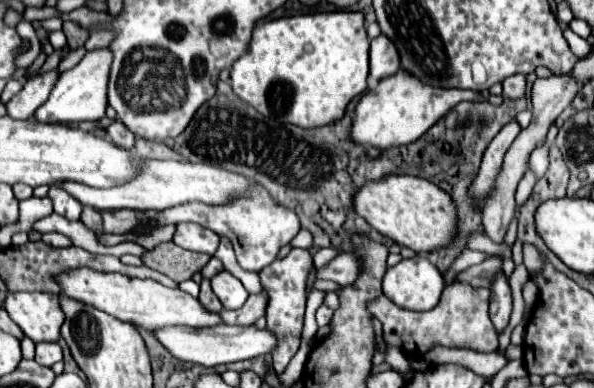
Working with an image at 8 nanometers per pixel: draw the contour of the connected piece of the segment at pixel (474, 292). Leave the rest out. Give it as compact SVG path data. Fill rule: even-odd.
M452 282L444 288L436 308L426 312L412 312L398 308L386 296L370 302L370 312L382 322L382 338L388 346L398 348L404 356L422 358L434 346L468 348L476 352L494 352L498 348L498 330L488 316L488 288L472 288L468 284Z

